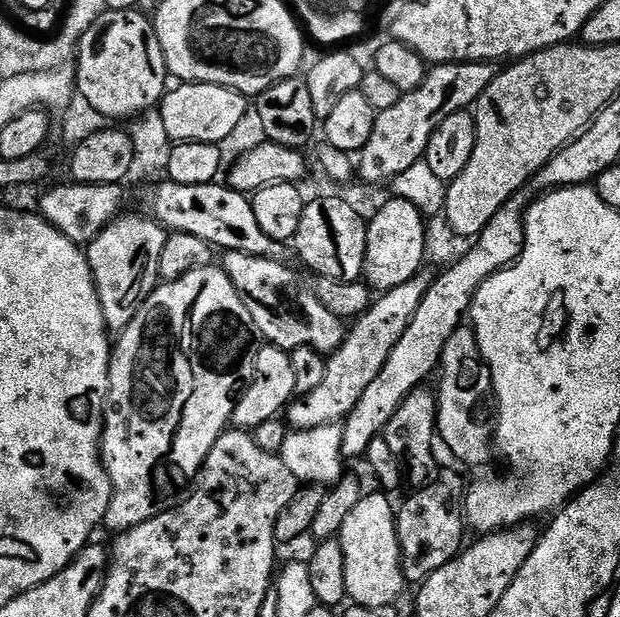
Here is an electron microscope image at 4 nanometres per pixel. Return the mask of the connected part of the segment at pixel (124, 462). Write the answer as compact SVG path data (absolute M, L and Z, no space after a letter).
M221 265L196 268L180 276L180 280L162 282L144 300L132 324L117 335L110 355L110 391L106 394L100 443L112 491L105 529L131 530L160 516L179 501L183 491L201 474L216 440L231 425L234 403L254 374L259 345L256 320L252 320L252 312L248 312Z

